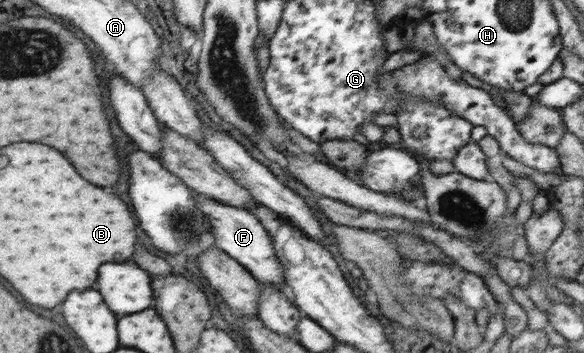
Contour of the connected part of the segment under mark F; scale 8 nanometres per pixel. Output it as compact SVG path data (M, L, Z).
M197 194L194 198L199 209L210 220L215 235L215 244L219 249L225 251L231 258L243 265L260 284L269 284L269 286L283 291L288 290L281 261L279 261L279 257L275 253L275 247L273 247L273 239L257 217L253 216L247 209L221 204L219 200L213 200L205 194Z

